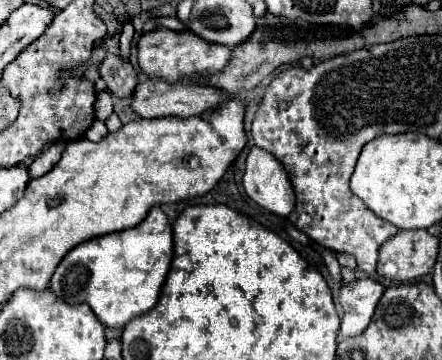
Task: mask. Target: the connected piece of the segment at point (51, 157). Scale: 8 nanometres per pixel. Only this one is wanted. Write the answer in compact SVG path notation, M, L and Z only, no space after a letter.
M60 141L60 143L50 145L46 151L42 151L42 153L32 161L32 165L28 167L28 169L30 169L30 175L32 175L32 177L42 177L42 175L46 175L46 173L60 161L60 157L62 157L62 153L64 153L64 147L66 147L66 141Z

